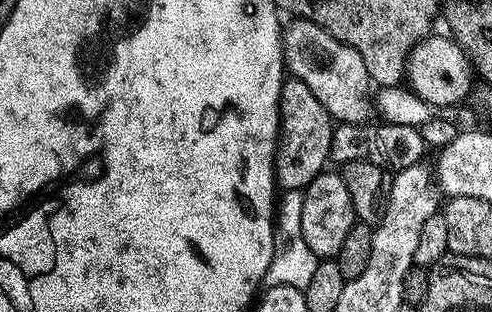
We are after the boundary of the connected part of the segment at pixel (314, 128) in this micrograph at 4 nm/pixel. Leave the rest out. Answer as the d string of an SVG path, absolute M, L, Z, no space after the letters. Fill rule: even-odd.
M284 79L279 103L279 149L275 151L275 179L280 189L297 192L309 186L328 167L335 124L317 102L313 90L305 82Z

